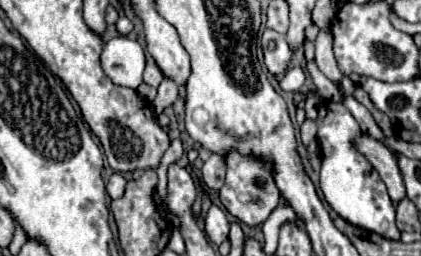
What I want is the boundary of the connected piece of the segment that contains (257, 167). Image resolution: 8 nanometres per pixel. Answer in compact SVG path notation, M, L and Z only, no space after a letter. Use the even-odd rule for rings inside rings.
M234 151L226 155L226 165L228 165L226 183L220 189L220 199L222 199L224 207L238 221L242 221L246 225L264 223L268 219L268 215L274 211L274 207L278 207L278 203L280 203L280 193L274 185L270 165L266 165L264 161L254 159L254 157L242 157L240 153L234 153Z

